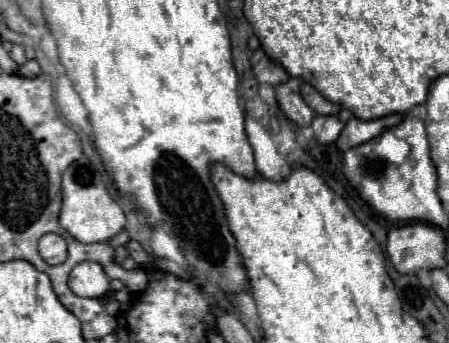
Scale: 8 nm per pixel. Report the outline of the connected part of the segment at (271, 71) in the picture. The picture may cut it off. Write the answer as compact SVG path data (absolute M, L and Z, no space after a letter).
M257 49L251 55L251 67L253 67L253 73L259 83L269 83L275 87L275 85L285 83L289 79L285 67L275 63L271 57L267 57L267 53L263 49Z

